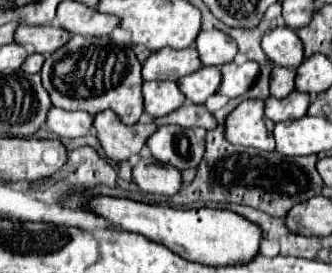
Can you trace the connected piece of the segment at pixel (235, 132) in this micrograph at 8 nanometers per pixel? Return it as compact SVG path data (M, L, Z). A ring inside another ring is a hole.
M264 100L240 102L224 122L224 136L232 144L252 146L258 150L274 150L274 138L268 134L264 120Z

